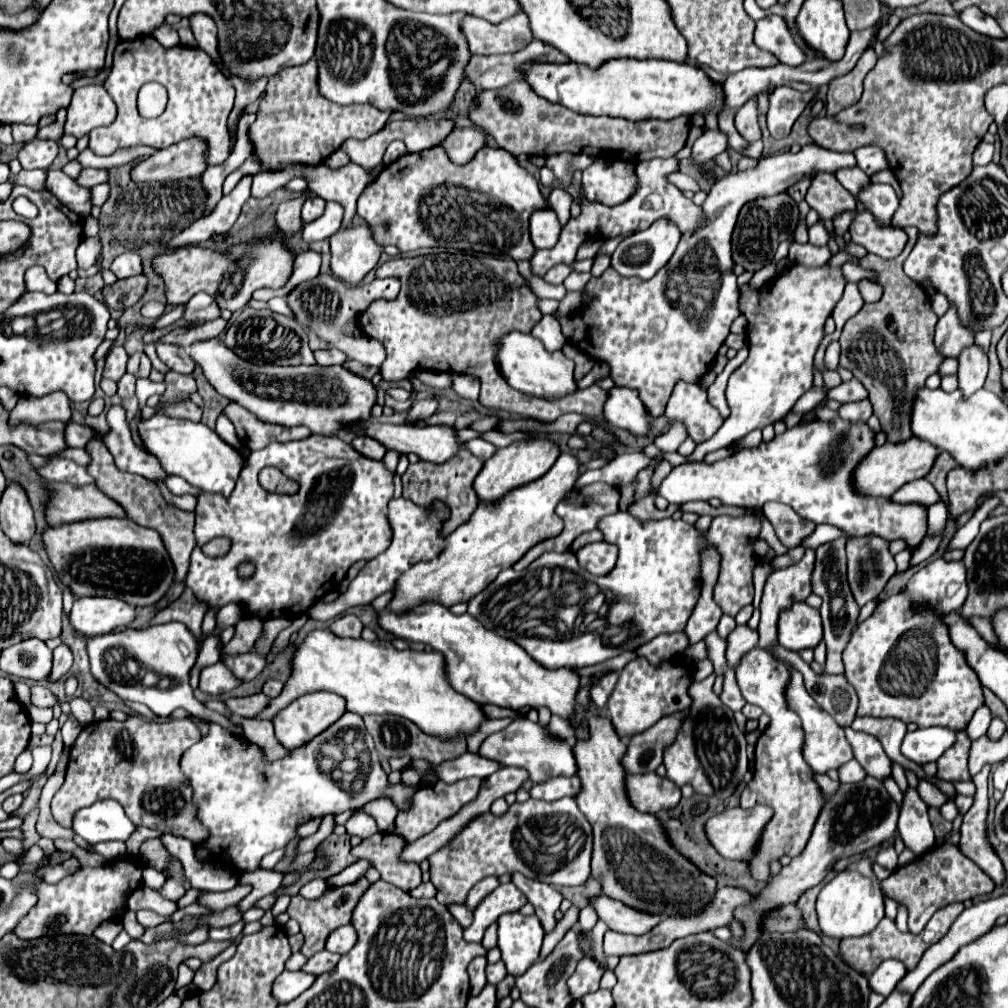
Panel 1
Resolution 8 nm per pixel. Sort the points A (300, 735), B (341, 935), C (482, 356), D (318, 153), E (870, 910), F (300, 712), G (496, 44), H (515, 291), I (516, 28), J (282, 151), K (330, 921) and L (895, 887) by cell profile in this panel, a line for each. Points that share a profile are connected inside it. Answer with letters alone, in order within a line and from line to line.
A F
B
C H
D J
E
G I
K
L

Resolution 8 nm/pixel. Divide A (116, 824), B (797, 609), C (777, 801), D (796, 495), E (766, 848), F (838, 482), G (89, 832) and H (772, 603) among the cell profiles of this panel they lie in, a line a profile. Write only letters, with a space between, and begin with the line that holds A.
A G
B
C E
D F
H

